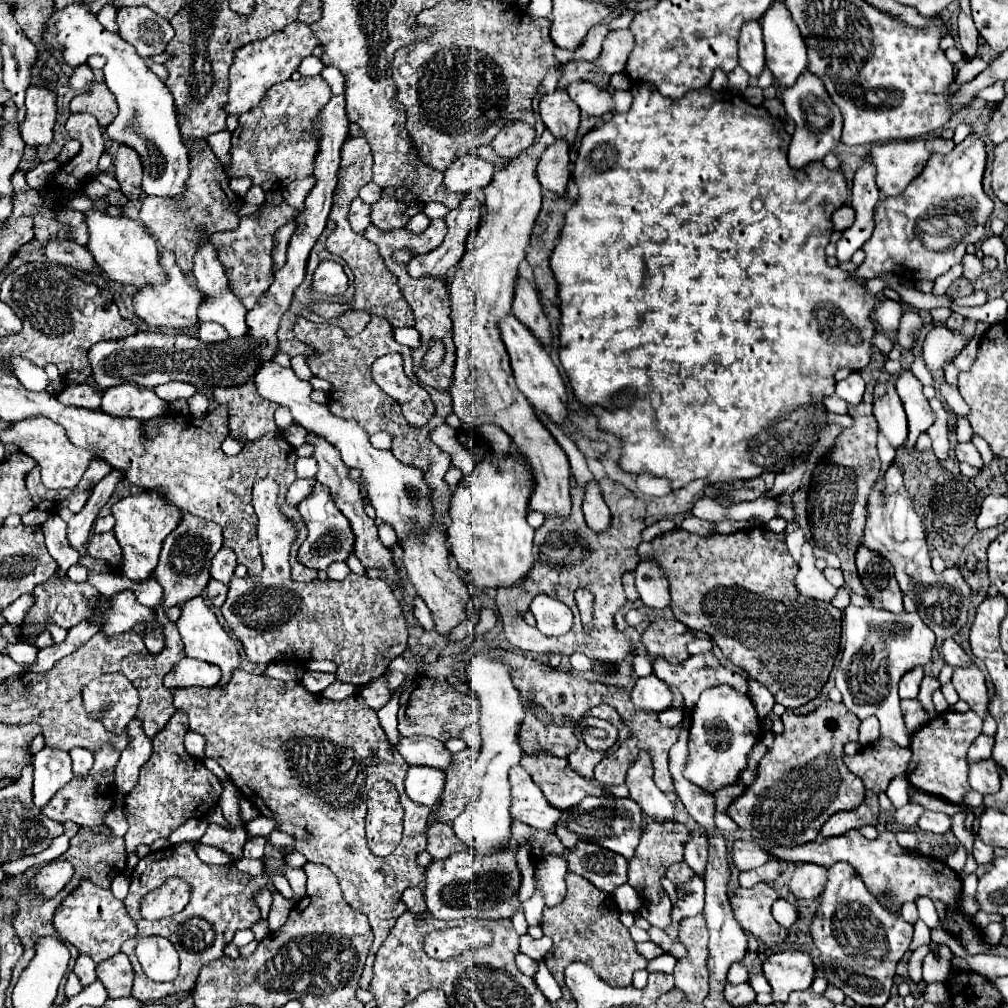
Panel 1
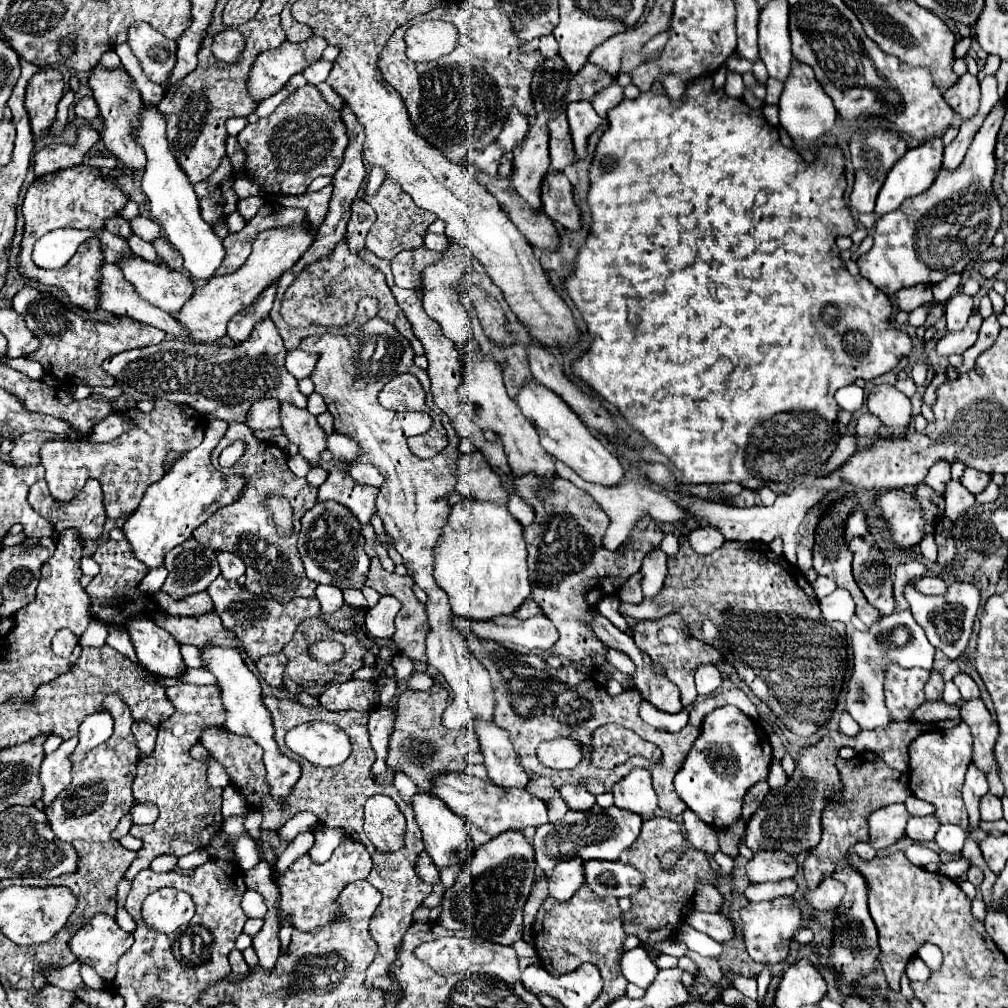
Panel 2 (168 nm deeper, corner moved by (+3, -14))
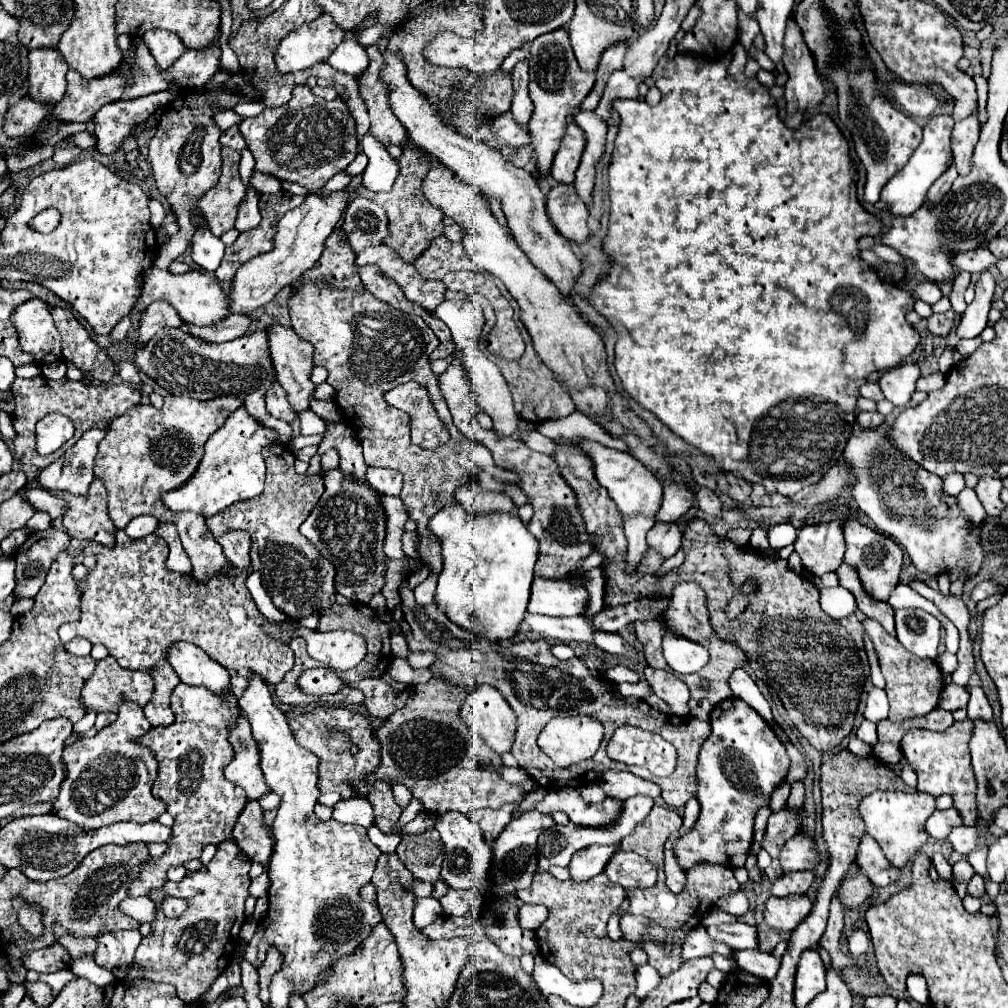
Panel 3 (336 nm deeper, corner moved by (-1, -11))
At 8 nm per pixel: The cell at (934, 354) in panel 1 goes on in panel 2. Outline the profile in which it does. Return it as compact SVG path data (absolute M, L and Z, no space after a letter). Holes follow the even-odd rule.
M973 313L971 319L967 321L967 325L965 325L961 331L957 331L957 333L947 331L947 333L937 341L935 353L937 353L939 357L949 357L949 355L953 355L953 353L963 355L963 353L975 343L981 323L983 323L983 319L979 317L979 313Z

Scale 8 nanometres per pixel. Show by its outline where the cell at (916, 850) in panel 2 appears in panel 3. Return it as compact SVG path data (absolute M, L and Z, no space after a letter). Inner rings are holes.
M935 854L935 856L931 858L931 862L933 862L933 866L937 868L937 872L939 872L939 876L941 876L943 880L951 880L951 866L949 866L949 862L943 858L943 854Z

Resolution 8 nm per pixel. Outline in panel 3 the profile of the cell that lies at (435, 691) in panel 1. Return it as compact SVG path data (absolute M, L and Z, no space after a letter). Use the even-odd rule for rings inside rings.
M441 676L409 688L407 704L375 730L375 738L381 744L381 764L371 772L369 782L383 780L391 786L407 786L413 798L423 804L423 810L431 814L469 814L479 808L499 810L503 804L523 800L525 790L521 784L509 784L497 774L497 768L503 766L499 754L477 732L471 732L463 716L459 716L467 692ZM483 766L493 766L495 770L485 770Z

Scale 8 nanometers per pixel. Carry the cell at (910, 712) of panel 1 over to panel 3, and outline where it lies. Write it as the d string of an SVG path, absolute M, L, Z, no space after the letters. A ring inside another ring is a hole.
M949 684L943 688L941 692L941 700L939 700L939 708L943 710L959 710L959 708L965 708L967 706L967 700L969 700L969 692L965 686L955 686L955 684Z

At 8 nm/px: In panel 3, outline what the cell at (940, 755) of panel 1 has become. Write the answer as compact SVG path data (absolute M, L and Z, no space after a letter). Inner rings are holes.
M963 720L955 722L951 728L943 732L931 732L931 730L911 730L901 740L901 752L907 760L907 764L917 774L917 790L927 792L931 796L951 794L955 800L955 808L963 816L965 826L975 824L975 792L977 782L971 768L971 754L969 754L969 738L973 734L973 722Z

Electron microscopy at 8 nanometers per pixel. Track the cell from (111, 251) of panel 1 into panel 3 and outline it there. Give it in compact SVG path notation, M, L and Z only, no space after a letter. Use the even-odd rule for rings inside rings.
M153 266L147 274L145 274L145 284L143 284L143 292L141 292L141 298L137 302L137 306L133 306L133 314L131 314L131 328L127 334L127 341L131 344L137 340L137 330L139 328L139 318L141 314L147 310L147 306L155 300L167 300L177 312L179 316L187 322L187 324L195 324L195 326L211 326L223 318L227 318L231 314L231 308L227 304L227 294L223 292L221 284L217 278L205 274L205 272L199 272L199 270L193 270L193 272L187 272L187 274L171 274L167 270L159 270L157 266Z

